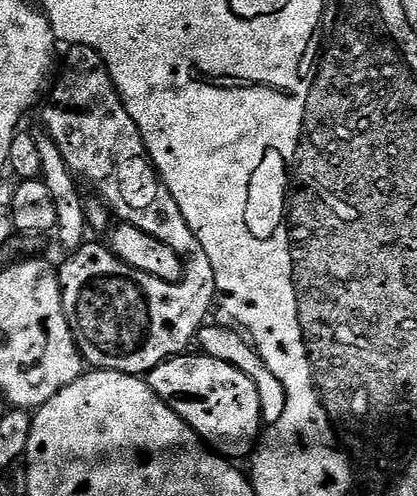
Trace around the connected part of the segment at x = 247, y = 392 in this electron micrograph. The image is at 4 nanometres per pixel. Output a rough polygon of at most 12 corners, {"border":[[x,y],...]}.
{"border":[[176,355],[146,376],[232,461],[262,435],[261,388],[226,361]]}

